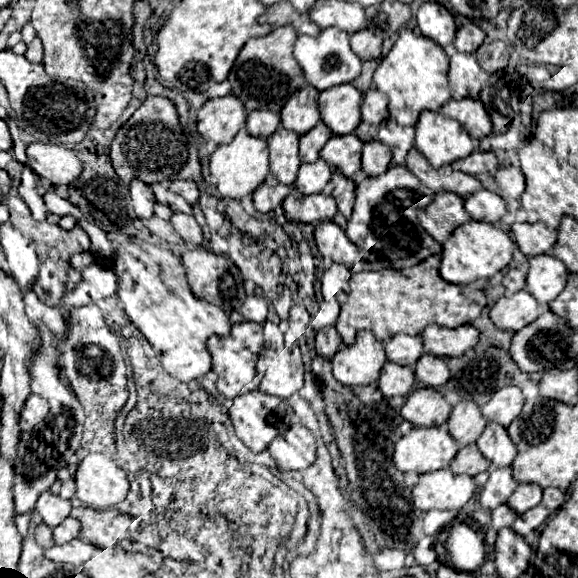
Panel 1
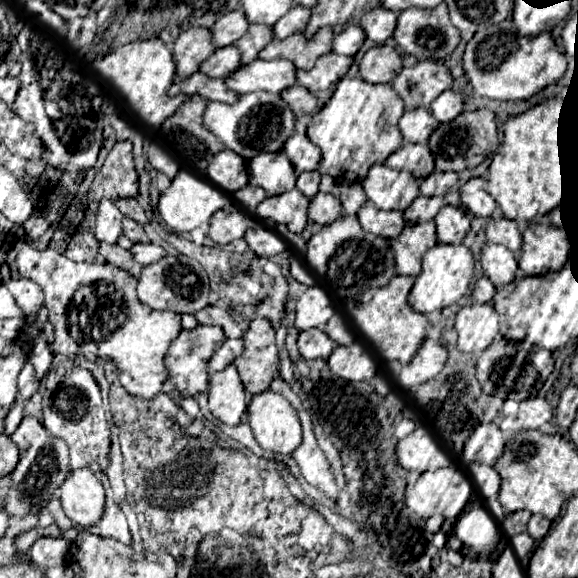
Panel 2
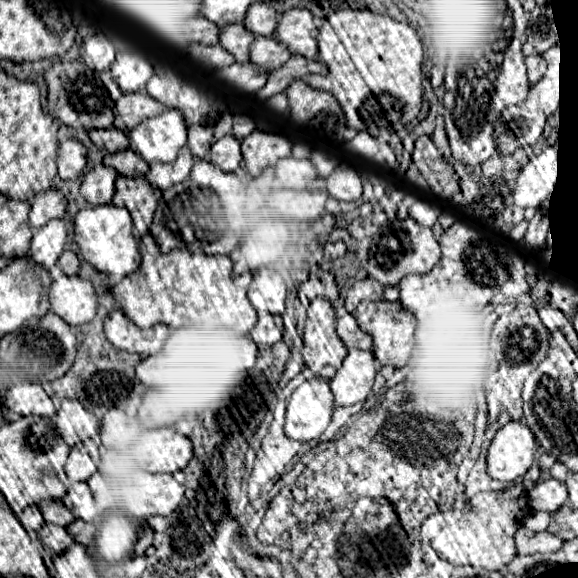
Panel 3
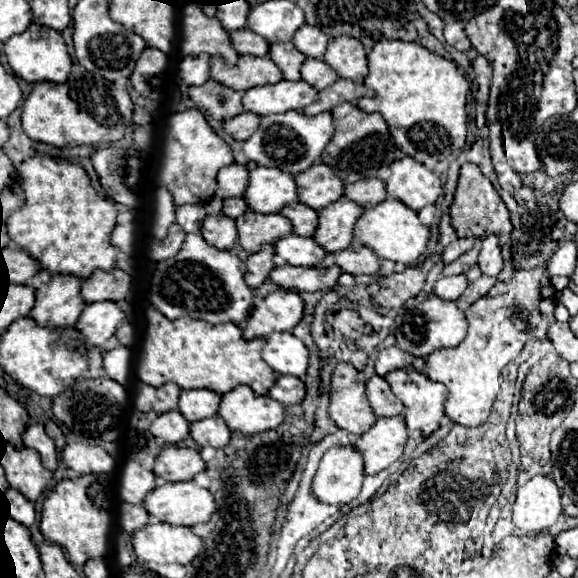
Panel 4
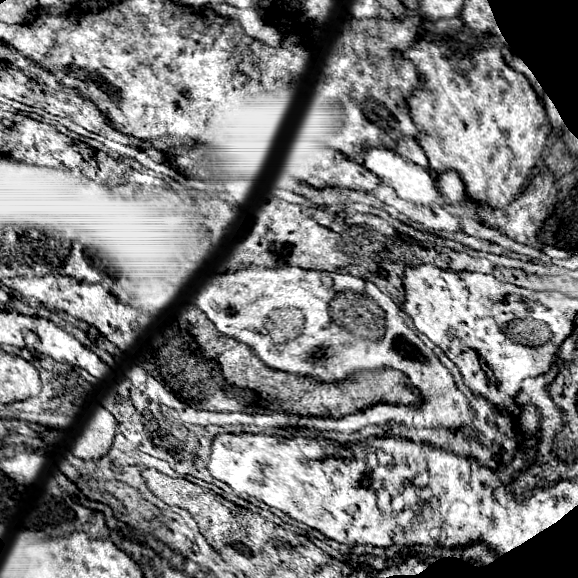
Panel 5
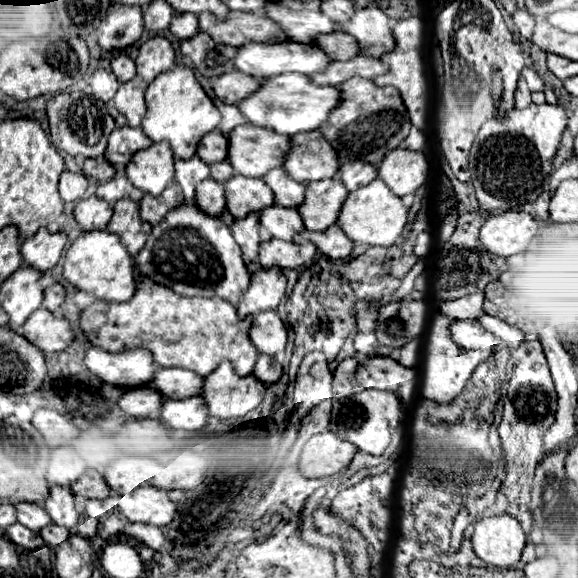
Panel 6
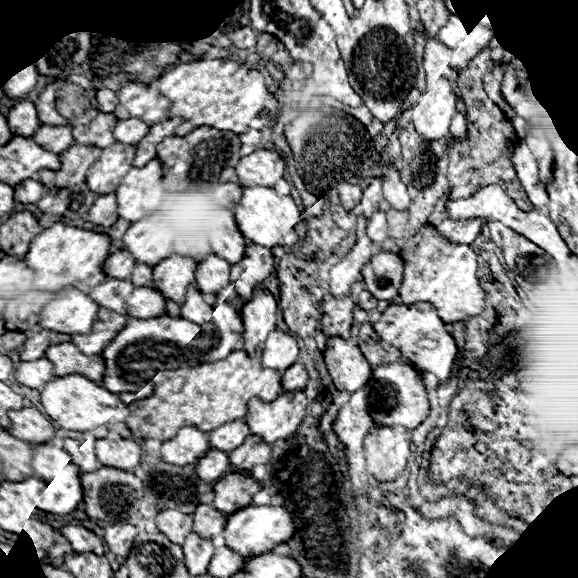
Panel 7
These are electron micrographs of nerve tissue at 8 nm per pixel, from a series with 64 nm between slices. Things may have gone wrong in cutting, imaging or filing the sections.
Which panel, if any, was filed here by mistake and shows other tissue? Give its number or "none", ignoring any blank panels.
5

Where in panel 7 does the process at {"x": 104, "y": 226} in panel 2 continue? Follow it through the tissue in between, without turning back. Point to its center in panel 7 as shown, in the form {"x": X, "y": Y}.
{"x": 395, "y": 191}

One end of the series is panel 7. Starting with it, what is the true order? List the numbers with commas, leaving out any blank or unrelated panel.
7, 6, 1, 4, 3, 2

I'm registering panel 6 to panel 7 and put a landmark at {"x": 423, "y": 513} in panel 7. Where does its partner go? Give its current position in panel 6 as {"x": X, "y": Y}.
{"x": 314, "y": 523}

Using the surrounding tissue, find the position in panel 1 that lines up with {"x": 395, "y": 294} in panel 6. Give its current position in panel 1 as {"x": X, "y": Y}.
{"x": 224, "y": 253}

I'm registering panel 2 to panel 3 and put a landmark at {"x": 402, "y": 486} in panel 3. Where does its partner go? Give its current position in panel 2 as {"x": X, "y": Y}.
{"x": 193, "y": 525}

